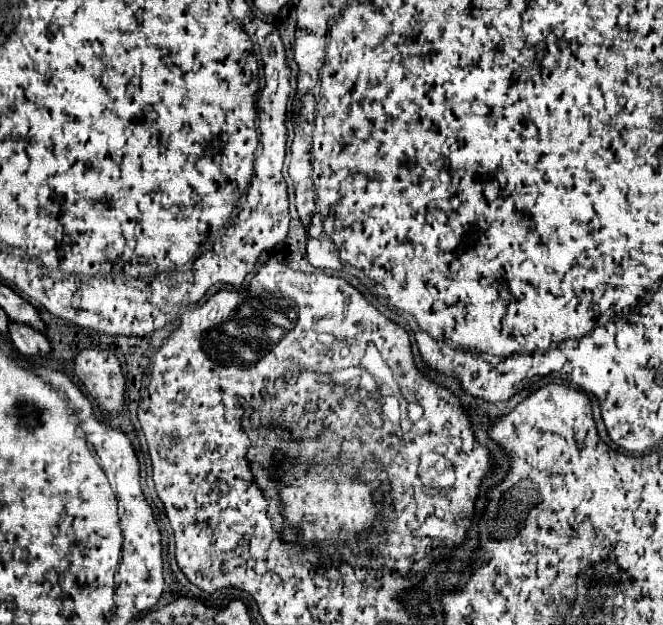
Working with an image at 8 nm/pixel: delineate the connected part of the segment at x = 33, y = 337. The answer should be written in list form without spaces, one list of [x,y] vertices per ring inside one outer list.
[[[11,323],[9,327],[9,335],[15,343],[15,347],[23,353],[23,355],[31,355],[31,357],[37,357],[37,355],[49,355],[51,353],[51,343],[47,341],[47,337],[27,325],[17,325],[17,323]]]

